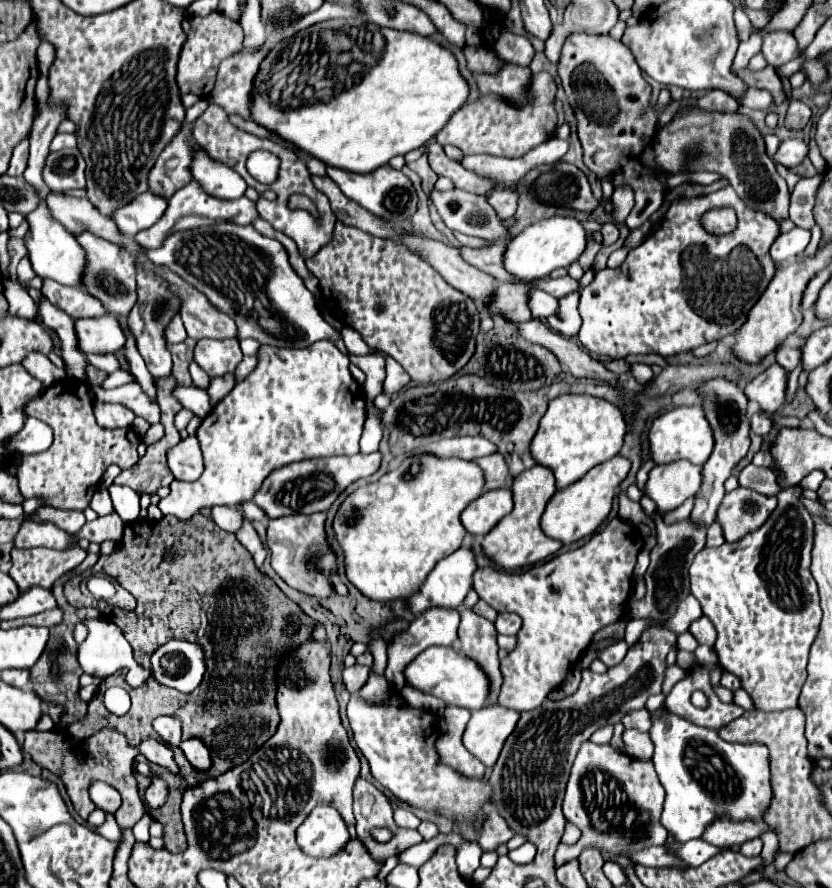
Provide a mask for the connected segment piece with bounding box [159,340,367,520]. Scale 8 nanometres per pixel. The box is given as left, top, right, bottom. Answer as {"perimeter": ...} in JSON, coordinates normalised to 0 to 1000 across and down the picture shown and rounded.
{"perimeter":[[[386,383],[369,392],[314,390],[309,414],[244,471],[234,486],[246,523],[242,538],[234,543],[208,543],[203,559],[191,565],[191,574],[198,581],[208,579],[215,586],[227,586],[242,572],[258,568],[287,572],[292,565],[304,563],[316,541],[331,527],[369,516],[429,511],[439,466],[439,441],[419,419],[419,403],[403,387]]]}

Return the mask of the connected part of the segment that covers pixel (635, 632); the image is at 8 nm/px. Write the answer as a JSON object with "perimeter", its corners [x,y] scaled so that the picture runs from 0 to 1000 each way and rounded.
{"perimeter":[[[758,697],[754,707],[751,707],[751,723],[756,727],[766,723],[766,718],[770,716],[770,712],[775,712],[775,708],[785,703],[790,702],[784,697]]]}

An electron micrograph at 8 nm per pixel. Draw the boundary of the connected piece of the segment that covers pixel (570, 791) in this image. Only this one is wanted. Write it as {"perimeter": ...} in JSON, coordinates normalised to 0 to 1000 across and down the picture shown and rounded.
{"perimeter":[[[708,833],[701,836],[677,901],[677,917],[698,935],[698,946],[691,953],[672,950],[667,959],[667,977],[677,971],[691,968],[706,950],[715,950],[720,957],[730,955],[742,964],[780,955],[785,950],[797,950],[802,944],[802,935],[792,928],[797,901],[799,892],[787,874],[782,856],[758,856],[758,851],[739,847],[732,838],[718,840]]]}

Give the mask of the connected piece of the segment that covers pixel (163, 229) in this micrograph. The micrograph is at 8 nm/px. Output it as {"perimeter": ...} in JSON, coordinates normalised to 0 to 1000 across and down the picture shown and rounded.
{"perimeter":[[[232,203],[230,207],[225,207],[222,212],[213,214],[213,216],[206,221],[206,225],[203,225],[203,234],[198,236],[196,245],[194,245],[186,255],[181,255],[181,257],[167,261],[167,264],[162,266],[162,270],[167,270],[169,277],[174,277],[177,282],[181,282],[181,279],[191,279],[191,275],[203,266],[203,261],[227,259],[227,257],[239,257],[239,255],[261,252],[261,250],[302,252],[309,243],[311,243],[311,241],[306,239],[306,227],[297,225],[294,221],[287,223],[287,225],[266,225],[266,223],[251,221],[251,218],[242,212],[242,207],[239,207],[239,205],[234,207],[234,203]]]}

